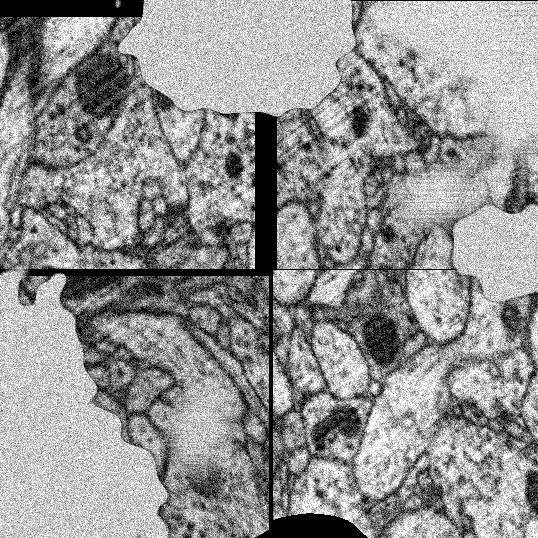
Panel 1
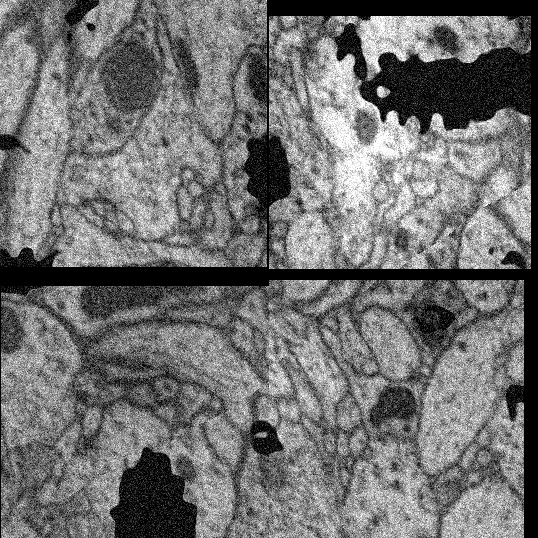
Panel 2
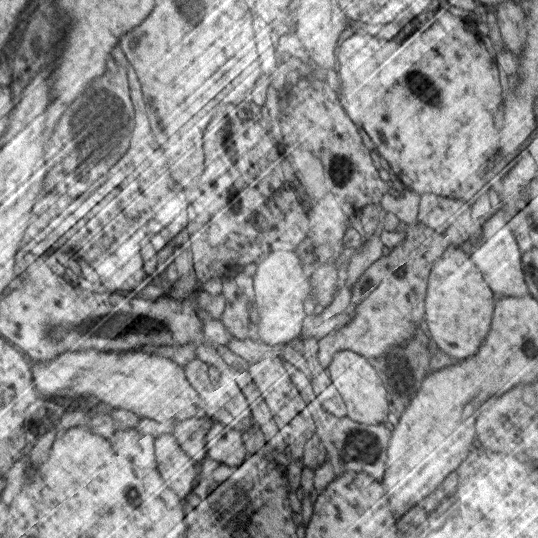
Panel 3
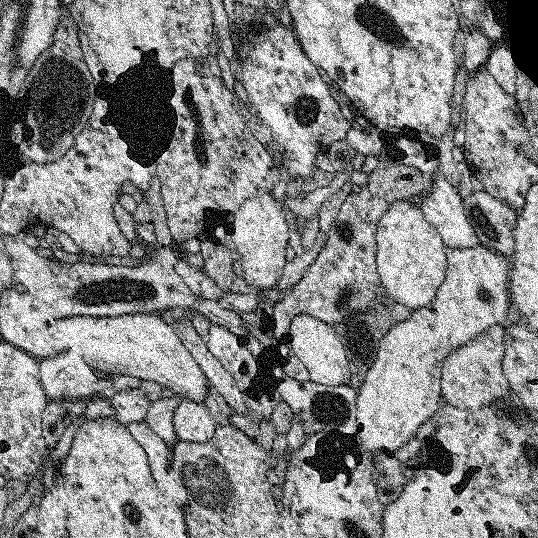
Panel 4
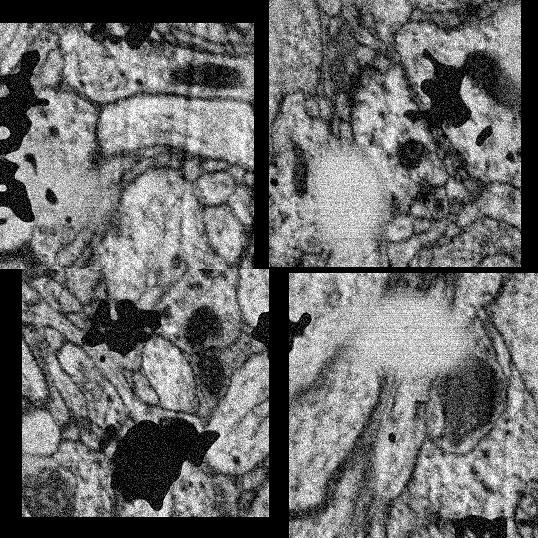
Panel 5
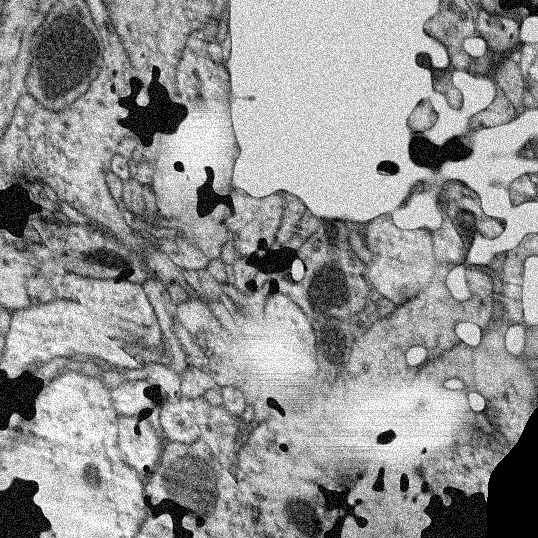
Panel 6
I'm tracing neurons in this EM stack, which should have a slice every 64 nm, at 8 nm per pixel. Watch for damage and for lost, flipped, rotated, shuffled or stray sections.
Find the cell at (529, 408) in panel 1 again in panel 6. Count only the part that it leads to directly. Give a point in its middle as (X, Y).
(507, 396)

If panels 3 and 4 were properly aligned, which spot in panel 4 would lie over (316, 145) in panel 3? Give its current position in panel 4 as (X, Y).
(272, 90)

